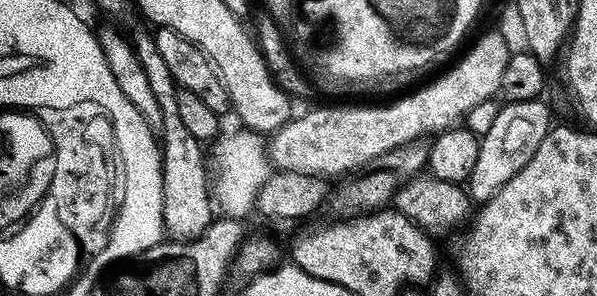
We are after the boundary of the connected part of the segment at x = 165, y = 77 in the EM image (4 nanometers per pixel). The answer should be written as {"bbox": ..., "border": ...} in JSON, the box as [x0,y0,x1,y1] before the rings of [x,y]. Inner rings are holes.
{"bbox":[132,35,213,242],"border":[[[152,35],[132,37],[133,49],[137,51],[139,62],[147,73],[147,82],[151,82],[151,90],[155,93],[155,102],[159,102],[159,110],[163,114],[163,122],[159,129],[159,140],[162,145],[162,227],[166,235],[177,242],[192,242],[201,236],[203,230],[213,221],[207,188],[207,170],[205,168],[204,148],[187,130],[187,125],[179,115],[179,91],[175,78],[171,78],[171,70],[163,63],[159,50],[155,50]]]}

